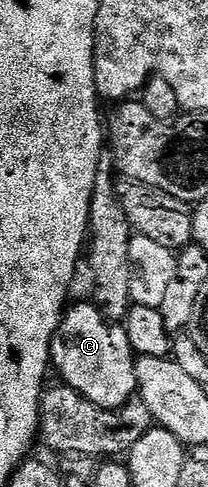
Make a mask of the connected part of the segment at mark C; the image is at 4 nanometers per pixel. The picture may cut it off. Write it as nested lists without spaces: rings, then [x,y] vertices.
[[[75,301],[73,305],[63,313],[50,345],[53,369],[62,373],[61,381],[65,385],[92,404],[118,412],[138,394],[136,355],[125,325],[110,322],[93,301]]]

